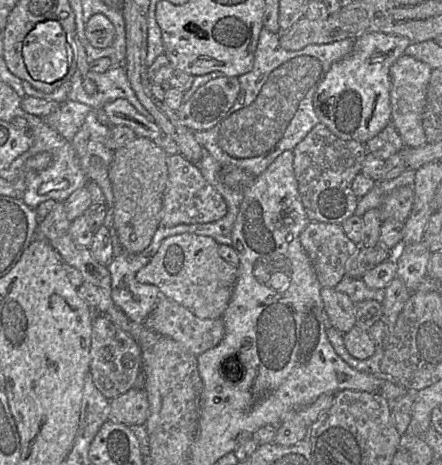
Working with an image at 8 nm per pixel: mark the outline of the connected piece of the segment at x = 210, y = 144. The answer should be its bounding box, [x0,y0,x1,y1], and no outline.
[193,27,354,176]

